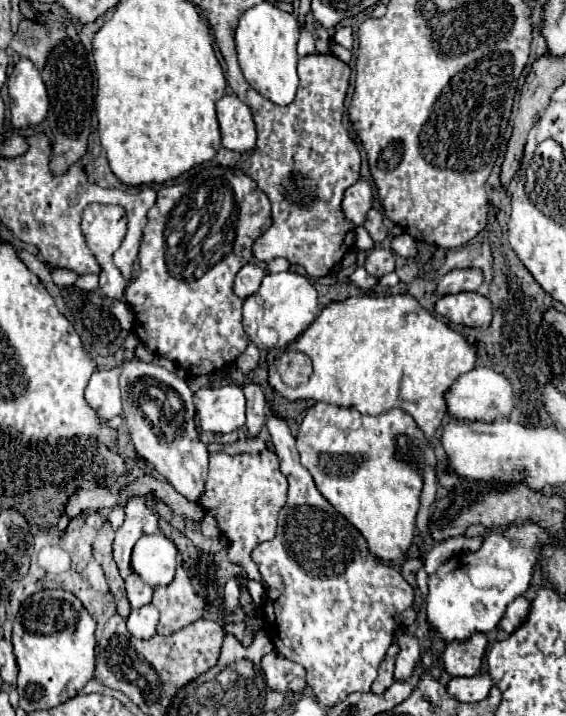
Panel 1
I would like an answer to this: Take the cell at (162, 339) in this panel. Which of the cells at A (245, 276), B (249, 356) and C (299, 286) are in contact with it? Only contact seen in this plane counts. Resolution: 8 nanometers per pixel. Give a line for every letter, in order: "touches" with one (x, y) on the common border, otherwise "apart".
A: touches (234, 280)
B: touches (242, 352)
C: touches (243, 323)

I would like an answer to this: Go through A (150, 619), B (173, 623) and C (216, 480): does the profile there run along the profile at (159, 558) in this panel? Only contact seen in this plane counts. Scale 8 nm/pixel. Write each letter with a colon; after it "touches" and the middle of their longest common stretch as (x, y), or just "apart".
A: apart
B: touches (172, 580)
C: apart

